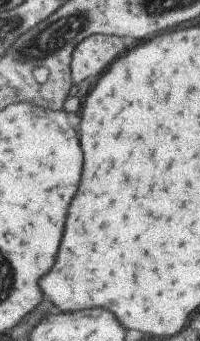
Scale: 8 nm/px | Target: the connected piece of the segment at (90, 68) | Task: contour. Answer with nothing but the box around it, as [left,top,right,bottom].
[72,34,127,84]

